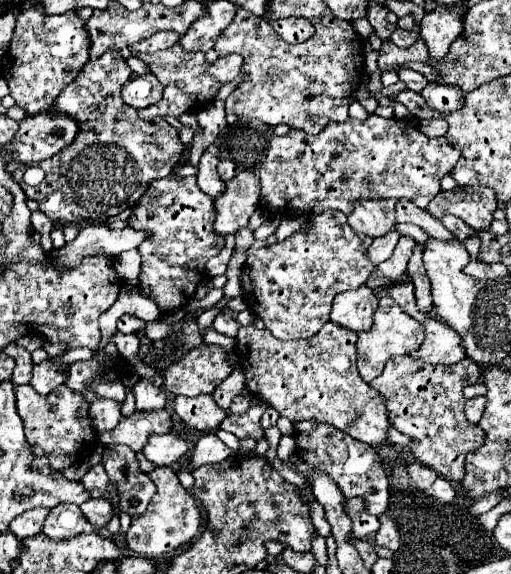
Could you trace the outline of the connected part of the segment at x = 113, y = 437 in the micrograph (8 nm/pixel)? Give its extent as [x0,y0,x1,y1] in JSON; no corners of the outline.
[100,407,172,451]

